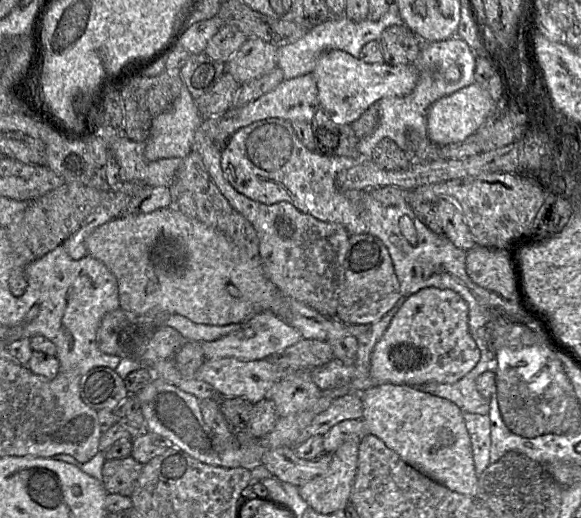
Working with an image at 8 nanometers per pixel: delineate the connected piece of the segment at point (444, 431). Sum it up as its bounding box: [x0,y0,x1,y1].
[359,384,478,498]

